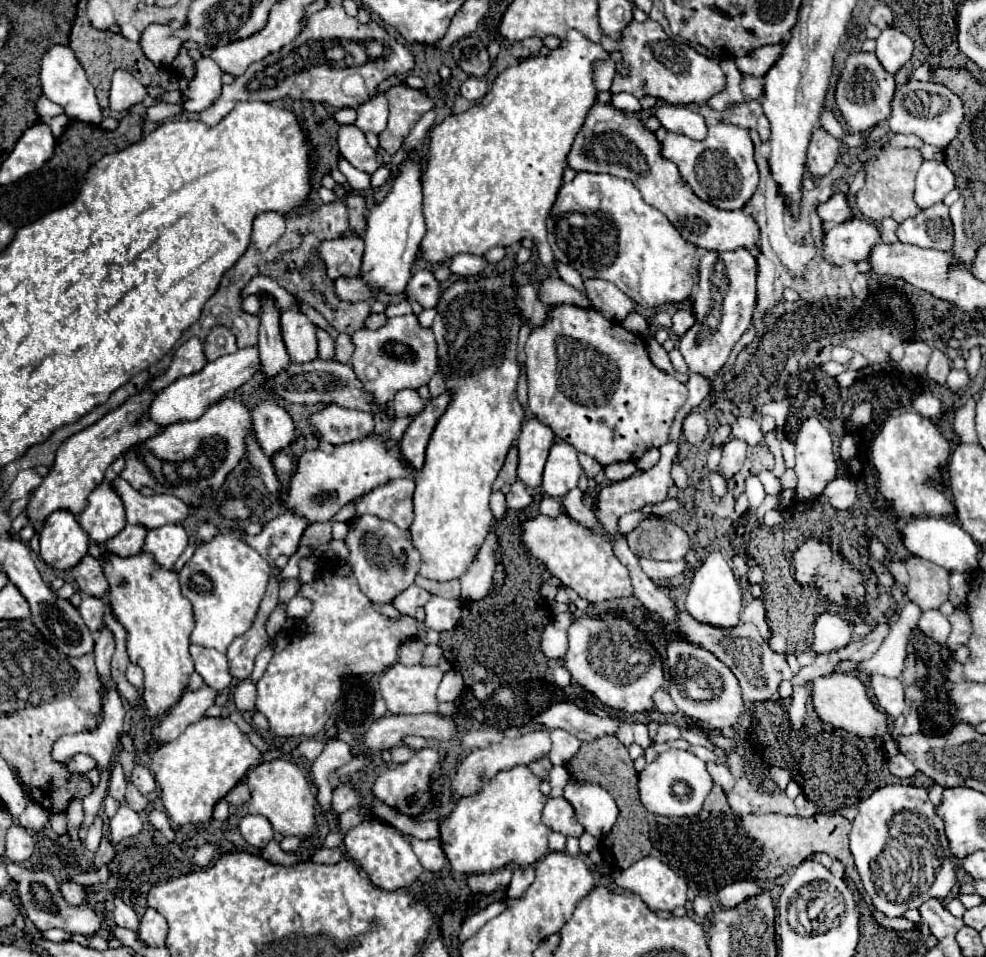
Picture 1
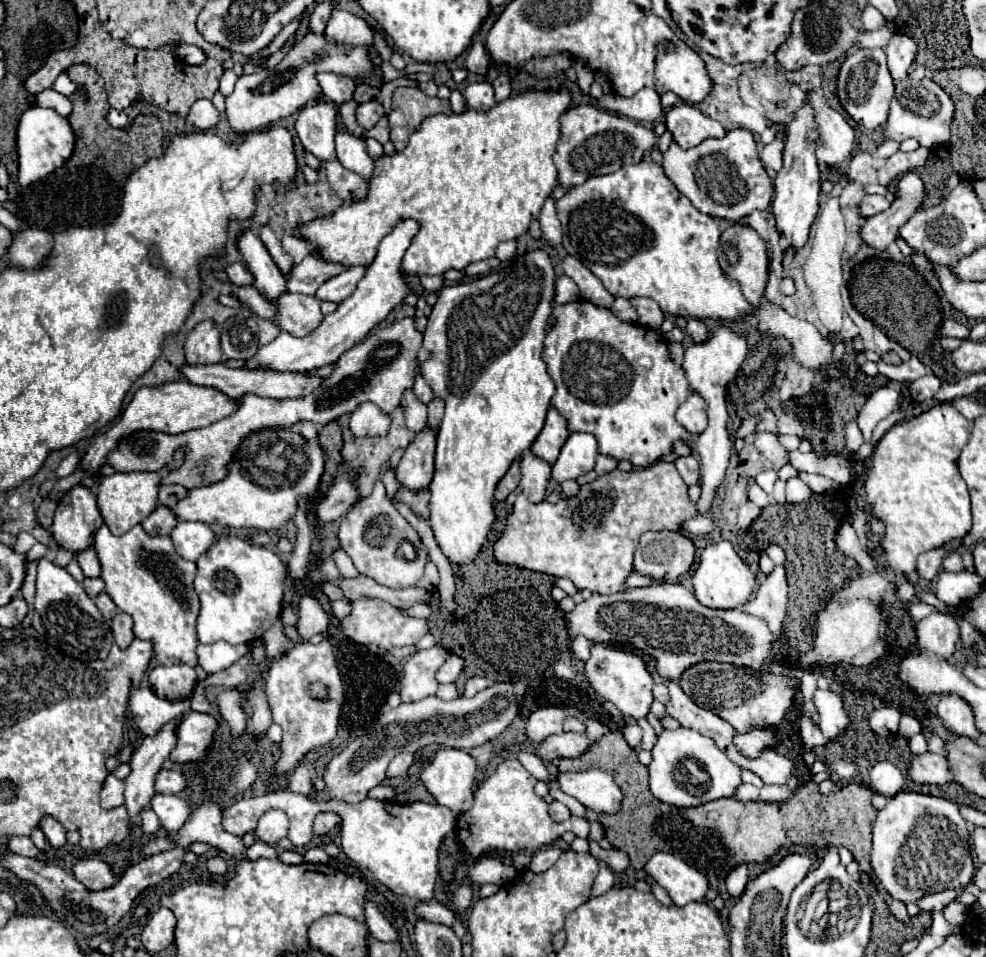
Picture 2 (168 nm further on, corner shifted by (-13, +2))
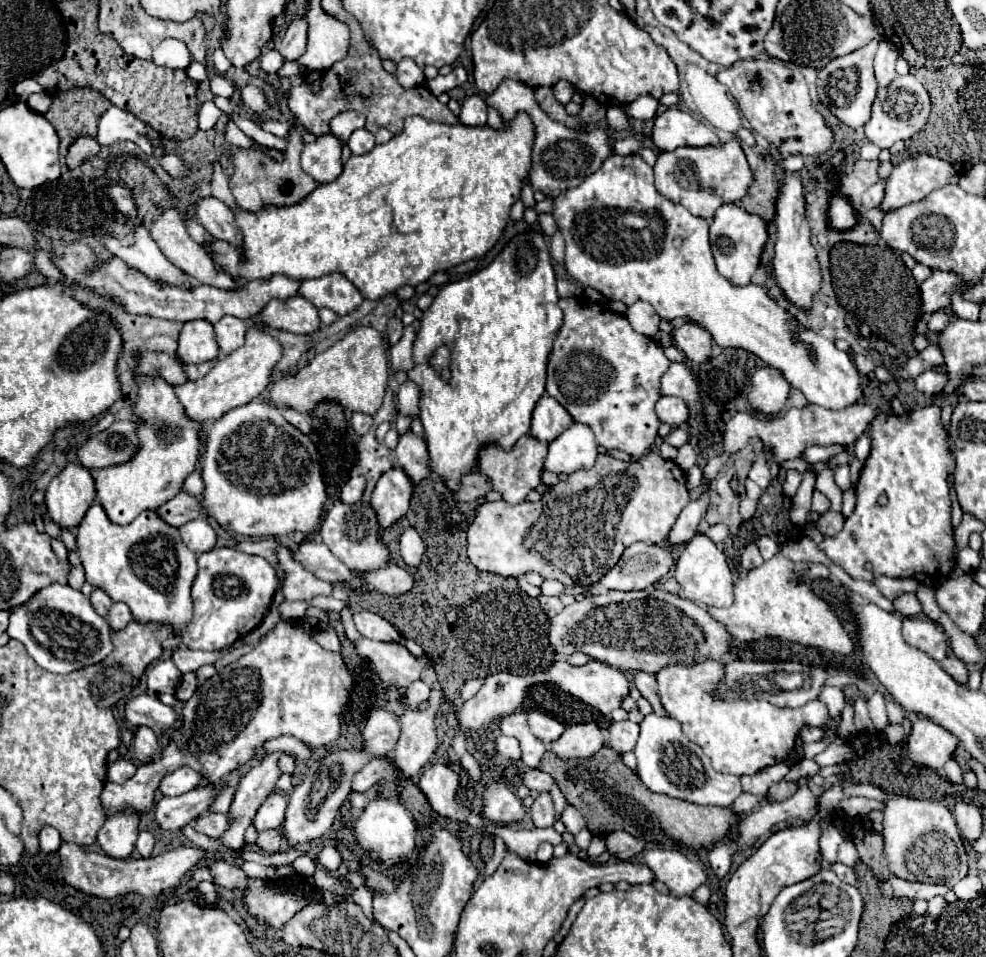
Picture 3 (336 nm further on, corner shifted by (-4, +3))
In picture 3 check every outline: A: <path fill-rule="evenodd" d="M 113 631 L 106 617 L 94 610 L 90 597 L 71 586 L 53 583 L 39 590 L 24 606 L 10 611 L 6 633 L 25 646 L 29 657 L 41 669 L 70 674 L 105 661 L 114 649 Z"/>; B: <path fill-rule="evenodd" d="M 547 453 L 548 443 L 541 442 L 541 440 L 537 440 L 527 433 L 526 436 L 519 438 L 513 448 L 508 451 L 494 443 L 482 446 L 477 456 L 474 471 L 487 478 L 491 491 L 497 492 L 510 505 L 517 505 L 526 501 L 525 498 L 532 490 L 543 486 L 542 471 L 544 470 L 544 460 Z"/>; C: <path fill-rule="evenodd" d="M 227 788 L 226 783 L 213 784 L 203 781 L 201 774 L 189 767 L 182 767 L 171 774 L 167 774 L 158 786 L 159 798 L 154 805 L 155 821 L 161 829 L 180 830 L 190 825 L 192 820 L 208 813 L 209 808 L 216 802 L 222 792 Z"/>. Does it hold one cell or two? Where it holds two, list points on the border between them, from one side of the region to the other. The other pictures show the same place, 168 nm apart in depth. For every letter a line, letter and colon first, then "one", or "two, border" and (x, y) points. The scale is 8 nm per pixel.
A: one
B: one
C: two, border (204, 783), (181, 795), (159, 796)

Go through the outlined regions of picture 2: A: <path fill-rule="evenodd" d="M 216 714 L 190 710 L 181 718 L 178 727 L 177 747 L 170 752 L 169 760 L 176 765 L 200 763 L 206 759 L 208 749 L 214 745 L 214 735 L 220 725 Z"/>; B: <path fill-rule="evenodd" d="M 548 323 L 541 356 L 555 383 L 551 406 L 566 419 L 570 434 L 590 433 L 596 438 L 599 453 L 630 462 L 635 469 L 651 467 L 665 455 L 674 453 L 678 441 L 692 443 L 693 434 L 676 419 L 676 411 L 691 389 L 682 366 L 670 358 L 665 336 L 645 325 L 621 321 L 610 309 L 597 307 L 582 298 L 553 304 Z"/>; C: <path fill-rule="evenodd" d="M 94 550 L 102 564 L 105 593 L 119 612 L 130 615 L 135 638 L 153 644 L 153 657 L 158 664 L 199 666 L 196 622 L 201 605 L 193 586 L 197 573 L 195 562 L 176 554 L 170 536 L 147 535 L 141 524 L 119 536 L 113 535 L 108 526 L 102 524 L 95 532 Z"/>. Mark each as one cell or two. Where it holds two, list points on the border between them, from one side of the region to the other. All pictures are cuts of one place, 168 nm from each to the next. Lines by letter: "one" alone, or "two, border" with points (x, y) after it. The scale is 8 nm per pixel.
A: one
B: one
C: one

